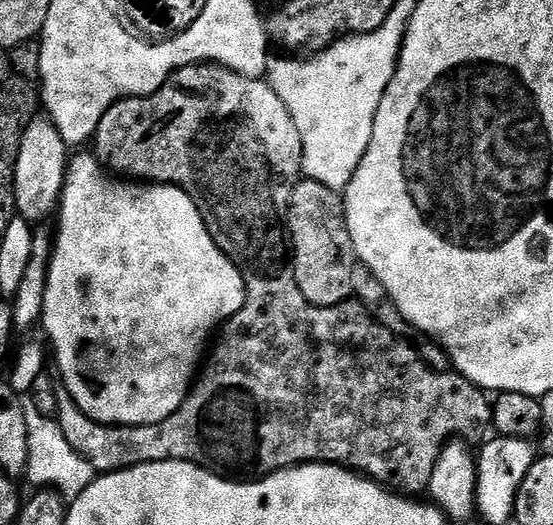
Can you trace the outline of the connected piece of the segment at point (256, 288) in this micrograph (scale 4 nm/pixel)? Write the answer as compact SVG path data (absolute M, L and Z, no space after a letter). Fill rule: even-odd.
M199 65L175 71L165 85L156 89L156 93L143 95L141 99L121 99L119 103L113 103L104 113L104 117L100 117L100 125L92 140L92 154L107 172L115 176L125 177L130 181L141 181L146 185L179 187L184 193L188 193L188 197L192 197L196 209L202 214L202 220L212 241L216 241L220 250L237 265L242 280L246 282L246 300L240 313L236 313L222 324L209 348L208 358L201 364L186 399L180 409L176 409L176 413L172 413L164 421L150 423L147 427L106 426L87 417L64 389L57 392L58 428L64 433L68 445L76 453L80 453L80 457L84 457L84 461L88 461L88 465L92 465L95 472L109 473L149 463L184 461L194 463L205 471L212 471L215 475L229 477L234 481L246 481L251 477L271 475L281 471L283 467L298 467L301 463L333 464L335 467L343 467L363 475L403 497L418 497L421 496L418 495L421 491L423 494L429 488L432 469L447 442L455 437L466 437L462 435L476 430L481 423L491 422L492 403L482 388L475 383L469 383L463 375L450 371L434 371L427 367L422 362L421 354L415 348L413 351L406 344L405 338L392 334L386 327L378 324L363 303L347 301L335 307L314 307L300 293L293 270L288 266L288 232L284 222L284 209L289 208L294 186L300 182L300 176L303 174L301 137L288 109L269 83L262 79L237 75L234 71L217 65Z

